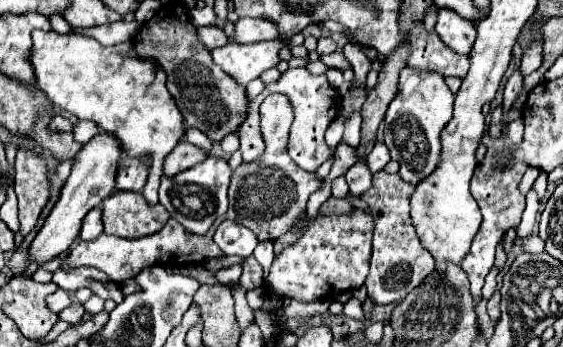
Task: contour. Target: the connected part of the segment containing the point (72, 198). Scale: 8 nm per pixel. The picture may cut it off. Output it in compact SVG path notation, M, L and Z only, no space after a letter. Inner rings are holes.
M102 132L102 134L94 136L88 144L84 144L84 148L74 158L72 172L60 190L58 202L54 204L52 212L48 214L48 218L44 220L42 228L38 230L36 238L30 244L30 256L34 258L34 262L52 260L74 244L74 240L80 234L80 224L82 224L84 216L94 206L98 206L104 198L114 194L118 160L122 156L124 156L124 152L122 152L122 148L118 148L118 142L114 142L114 136L110 136L110 132Z

